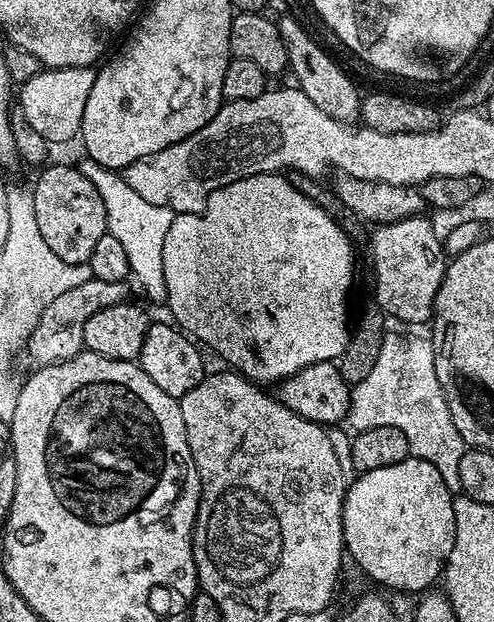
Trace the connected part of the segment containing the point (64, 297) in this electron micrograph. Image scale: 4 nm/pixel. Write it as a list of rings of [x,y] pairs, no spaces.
[[[92,277],[77,288],[71,288],[56,296],[48,308],[44,308],[44,316],[36,324],[36,328],[30,334],[24,350],[30,353],[30,358],[38,366],[50,366],[53,362],[63,362],[72,356],[82,353],[82,337],[84,336],[84,324],[88,316],[100,312],[100,308],[108,308],[117,302],[127,301],[126,282],[113,282],[112,280],[100,280]]]

